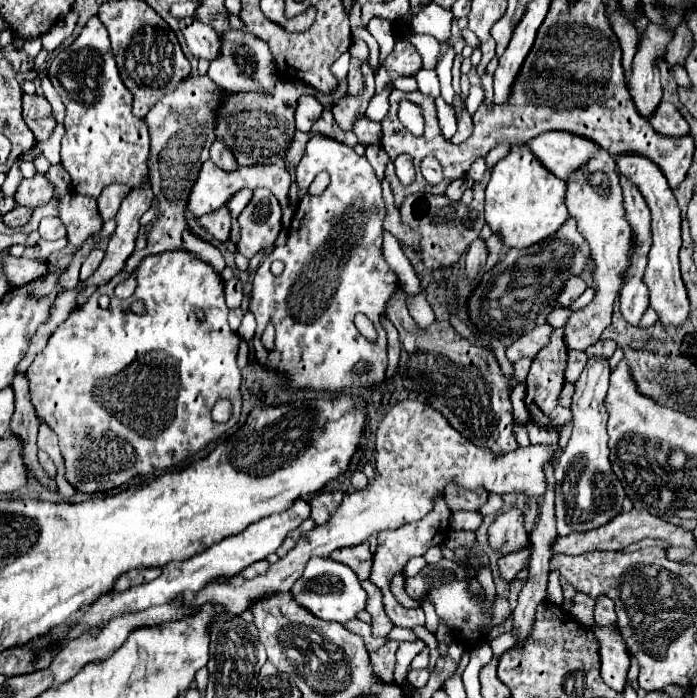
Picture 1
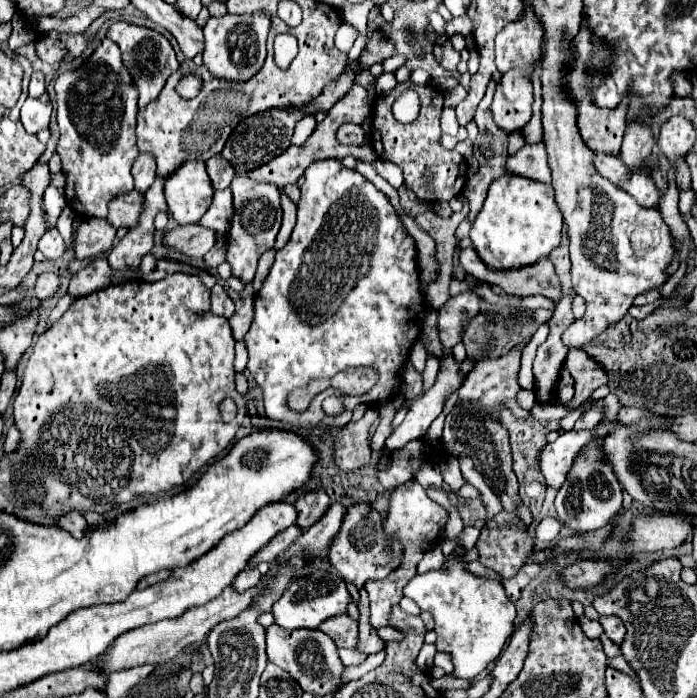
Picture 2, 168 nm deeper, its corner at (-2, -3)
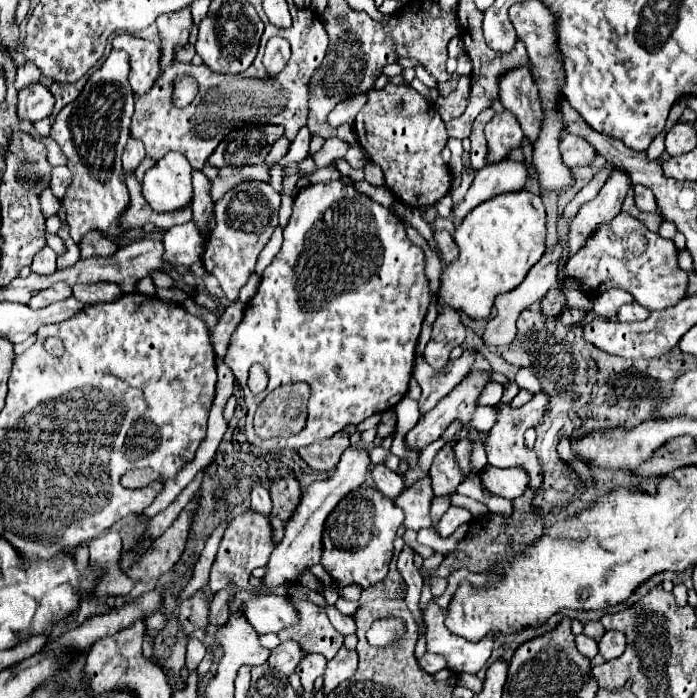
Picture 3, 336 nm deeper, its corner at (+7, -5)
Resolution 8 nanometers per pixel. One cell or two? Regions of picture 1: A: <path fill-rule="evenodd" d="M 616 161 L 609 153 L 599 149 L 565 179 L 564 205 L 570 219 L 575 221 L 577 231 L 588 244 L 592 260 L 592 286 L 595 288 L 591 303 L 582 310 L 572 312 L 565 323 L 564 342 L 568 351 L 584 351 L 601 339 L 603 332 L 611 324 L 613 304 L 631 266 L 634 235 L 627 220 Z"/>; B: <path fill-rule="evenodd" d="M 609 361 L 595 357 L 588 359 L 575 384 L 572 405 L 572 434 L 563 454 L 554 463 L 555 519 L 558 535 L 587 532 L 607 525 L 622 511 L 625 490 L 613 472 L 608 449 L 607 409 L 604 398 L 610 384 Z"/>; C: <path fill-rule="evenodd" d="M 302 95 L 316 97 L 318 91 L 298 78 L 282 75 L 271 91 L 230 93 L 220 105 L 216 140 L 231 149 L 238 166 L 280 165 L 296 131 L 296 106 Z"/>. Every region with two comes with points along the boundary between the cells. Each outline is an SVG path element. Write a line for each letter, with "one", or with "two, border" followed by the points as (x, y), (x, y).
A: one
B: one
C: one

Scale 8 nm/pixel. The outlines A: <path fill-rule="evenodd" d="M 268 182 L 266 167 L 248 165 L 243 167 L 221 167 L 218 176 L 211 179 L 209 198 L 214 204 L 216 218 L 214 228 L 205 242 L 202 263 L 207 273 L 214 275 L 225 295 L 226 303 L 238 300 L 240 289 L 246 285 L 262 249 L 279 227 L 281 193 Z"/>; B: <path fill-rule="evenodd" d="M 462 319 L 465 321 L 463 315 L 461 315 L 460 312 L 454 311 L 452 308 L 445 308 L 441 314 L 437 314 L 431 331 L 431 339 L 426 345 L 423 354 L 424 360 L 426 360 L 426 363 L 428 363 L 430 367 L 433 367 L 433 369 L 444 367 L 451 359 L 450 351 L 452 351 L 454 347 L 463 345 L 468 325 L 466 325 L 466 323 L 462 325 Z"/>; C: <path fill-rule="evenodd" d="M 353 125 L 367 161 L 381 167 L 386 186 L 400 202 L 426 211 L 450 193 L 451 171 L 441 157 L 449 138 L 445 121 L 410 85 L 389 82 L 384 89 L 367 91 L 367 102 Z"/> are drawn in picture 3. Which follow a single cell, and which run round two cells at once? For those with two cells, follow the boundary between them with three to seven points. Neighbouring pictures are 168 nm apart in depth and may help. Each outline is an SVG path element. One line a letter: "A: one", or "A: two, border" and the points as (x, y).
A: two, border (266, 182), (263, 179), (241, 181), (213, 202)
B: one
C: one

